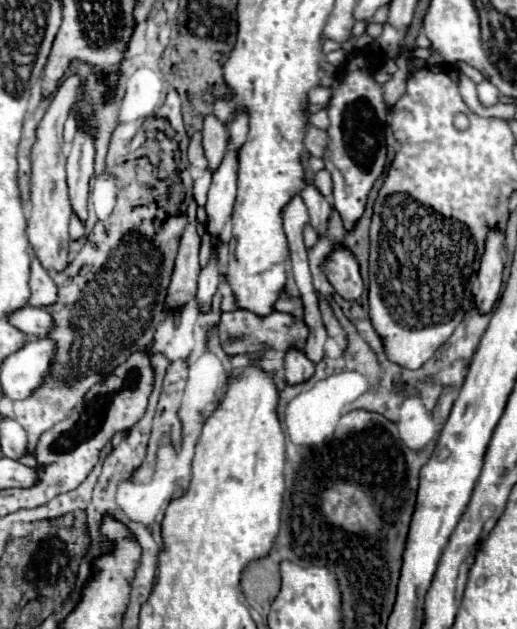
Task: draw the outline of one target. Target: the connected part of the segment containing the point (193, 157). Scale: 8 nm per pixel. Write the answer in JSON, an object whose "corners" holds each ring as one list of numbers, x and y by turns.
{"corners":[[196,132,192,138,190,138,190,148,188,148,188,160,192,166,196,168,206,168,208,162,206,162,206,156,204,156,204,148,202,148,202,134]]}

